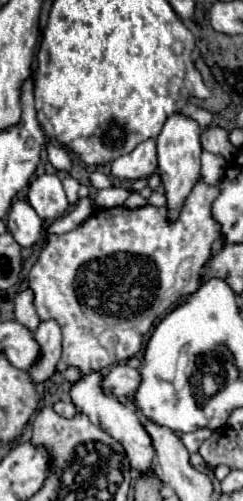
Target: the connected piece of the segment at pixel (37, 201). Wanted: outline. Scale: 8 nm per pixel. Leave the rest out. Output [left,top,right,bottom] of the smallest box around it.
[29,174,69,220]

